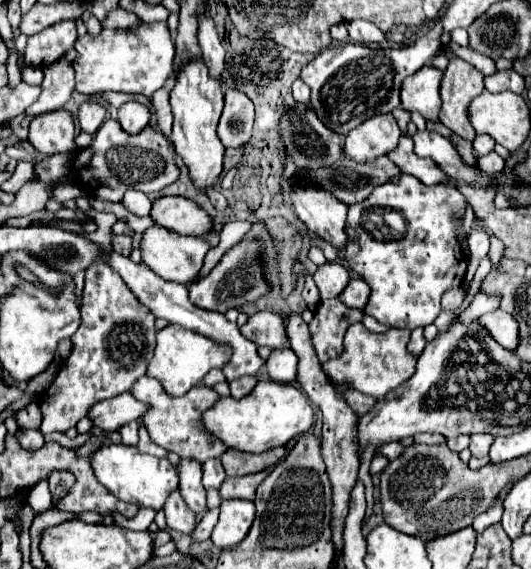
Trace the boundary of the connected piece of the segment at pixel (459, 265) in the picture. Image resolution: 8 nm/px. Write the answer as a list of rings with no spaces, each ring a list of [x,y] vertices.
[[[404,173],[374,189],[374,193],[366,201],[350,205],[346,219],[346,261],[354,269],[354,273],[370,285],[370,299],[364,307],[366,315],[372,315],[380,323],[400,329],[426,327],[436,319],[436,315],[440,313],[442,293],[454,285],[462,285],[468,269],[468,257],[456,239],[456,227],[466,207],[466,199],[452,185],[426,187],[416,177]]]

